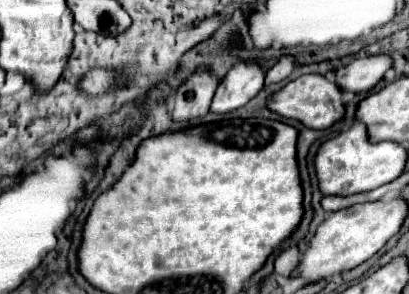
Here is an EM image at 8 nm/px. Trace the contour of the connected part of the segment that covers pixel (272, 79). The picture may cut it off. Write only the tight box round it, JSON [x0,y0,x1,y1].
[264,57,294,85]

